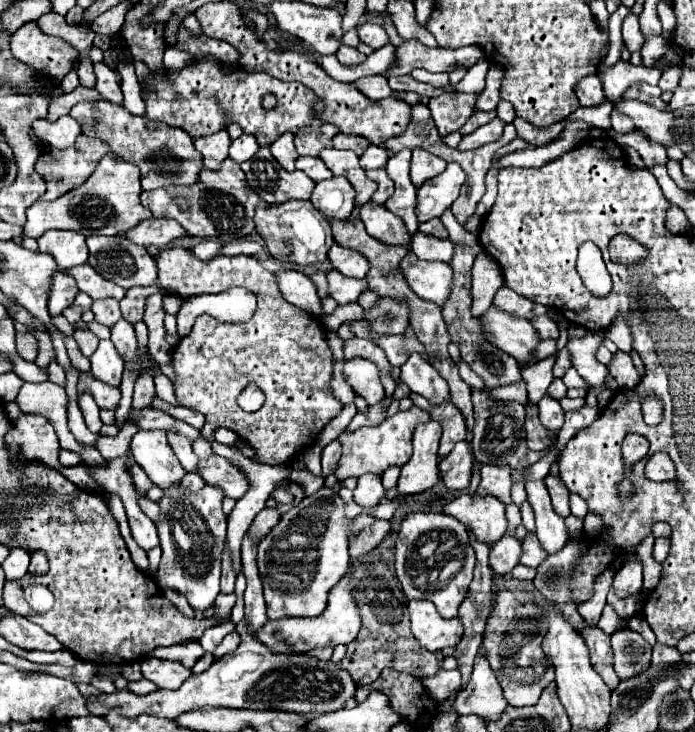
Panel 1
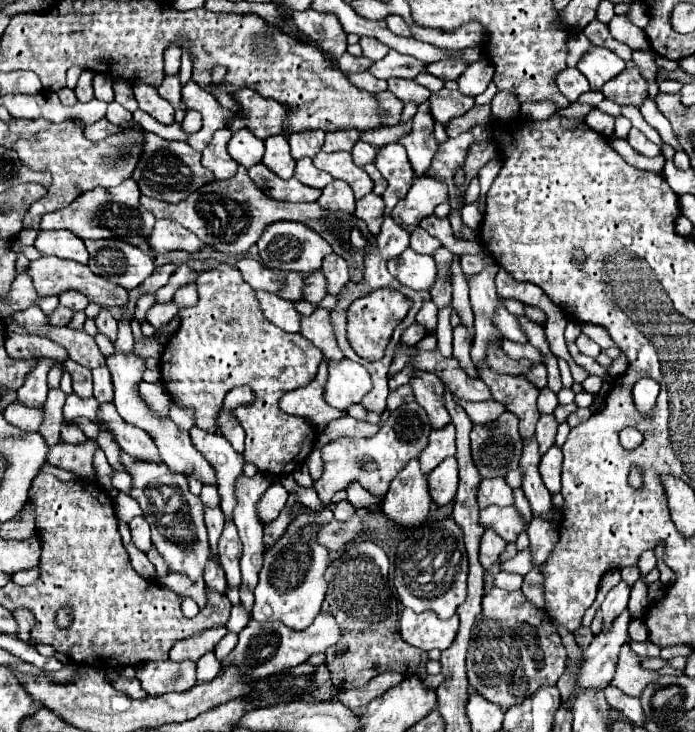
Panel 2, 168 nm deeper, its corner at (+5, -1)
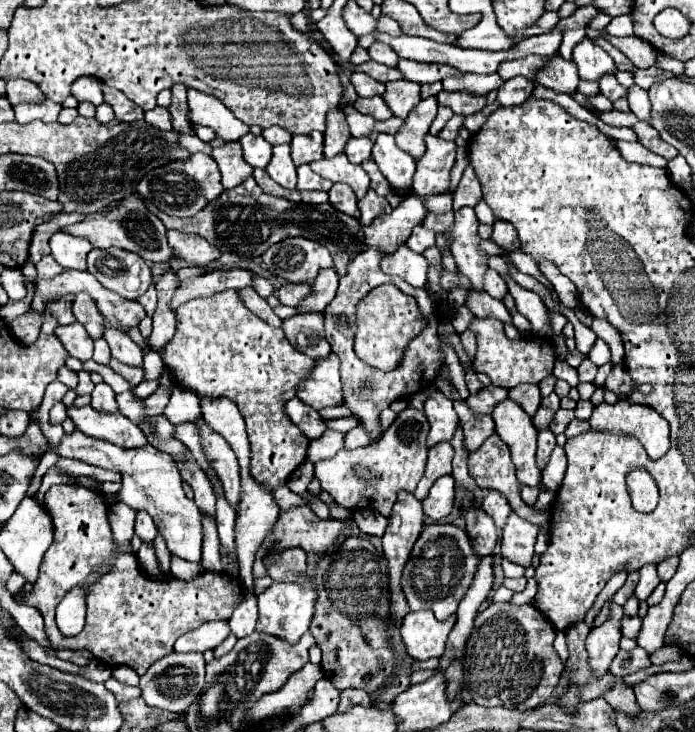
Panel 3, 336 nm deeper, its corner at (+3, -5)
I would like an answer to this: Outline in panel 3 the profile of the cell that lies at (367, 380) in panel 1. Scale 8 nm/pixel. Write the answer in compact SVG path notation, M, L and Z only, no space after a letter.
M336 354L316 360L316 370L312 370L312 378L308 378L308 382L300 384L298 398L310 404L314 410L344 404L340 358L336 358Z

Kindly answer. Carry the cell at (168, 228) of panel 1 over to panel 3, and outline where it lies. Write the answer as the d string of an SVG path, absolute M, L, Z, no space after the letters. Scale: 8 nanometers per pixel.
M168 230L166 236L168 246L174 250L174 254L194 266L208 266L220 256L220 250L216 250L198 234L182 234L178 230Z

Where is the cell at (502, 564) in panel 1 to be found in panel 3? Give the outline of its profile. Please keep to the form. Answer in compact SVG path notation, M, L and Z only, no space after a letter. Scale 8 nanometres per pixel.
M468 510L466 512L466 532L472 540L472 548L476 550L480 558L494 554L494 548L498 544L498 530L492 518L488 518L488 514L484 514L482 510Z

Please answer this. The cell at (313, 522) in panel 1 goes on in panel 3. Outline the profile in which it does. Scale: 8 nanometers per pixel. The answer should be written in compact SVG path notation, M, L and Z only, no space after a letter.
M306 572L302 574L302 582L276 582L270 588L266 588L262 594L258 594L258 632L274 634L278 638L284 638L292 644L300 640L304 632L308 632L314 606L316 606L316 586L312 584L312 576Z

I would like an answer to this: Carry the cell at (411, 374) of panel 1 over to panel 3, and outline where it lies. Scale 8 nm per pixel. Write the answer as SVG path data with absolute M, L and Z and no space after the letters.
M432 390L424 402L424 412L430 422L428 446L434 446L442 440L450 440L458 426L458 416L452 408L452 400L444 396L442 390Z

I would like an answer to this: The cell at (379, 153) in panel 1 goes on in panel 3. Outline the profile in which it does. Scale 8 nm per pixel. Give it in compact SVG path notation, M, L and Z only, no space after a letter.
M350 138L350 140L348 140L348 146L346 146L346 150L344 150L344 154L348 156L350 162L362 164L364 160L370 158L372 146L374 146L374 142L372 142L370 138Z

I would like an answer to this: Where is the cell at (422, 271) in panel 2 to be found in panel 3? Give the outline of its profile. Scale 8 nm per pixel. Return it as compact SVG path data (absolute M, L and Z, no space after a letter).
M406 244L400 246L396 252L388 254L380 262L384 274L396 274L404 278L414 288L424 288L428 282L428 262L422 254L412 252Z

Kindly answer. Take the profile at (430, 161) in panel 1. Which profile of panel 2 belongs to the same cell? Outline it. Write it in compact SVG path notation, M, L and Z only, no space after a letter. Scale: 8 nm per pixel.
M428 100L418 106L418 112L412 120L410 134L402 136L398 142L406 148L408 160L416 176L424 176L424 172L430 168L430 162L438 150L438 142L434 140L434 118L430 118Z

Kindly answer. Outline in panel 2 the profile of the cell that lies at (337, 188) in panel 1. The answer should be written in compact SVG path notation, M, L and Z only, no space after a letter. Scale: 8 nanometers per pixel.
M332 180L318 198L318 204L334 212L354 212L354 192L344 180Z

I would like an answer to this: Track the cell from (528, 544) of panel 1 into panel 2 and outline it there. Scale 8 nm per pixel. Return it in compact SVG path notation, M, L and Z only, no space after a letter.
M524 550L524 552L518 552L514 558L506 560L500 564L500 570L502 572L510 572L510 574L520 574L520 576L526 576L528 570L532 568L532 558L530 558L530 550Z

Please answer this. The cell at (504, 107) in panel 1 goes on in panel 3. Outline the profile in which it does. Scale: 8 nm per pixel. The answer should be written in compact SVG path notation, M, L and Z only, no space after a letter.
M512 78L502 88L498 88L498 104L502 108L520 106L524 104L534 90L534 84L530 84L526 78Z

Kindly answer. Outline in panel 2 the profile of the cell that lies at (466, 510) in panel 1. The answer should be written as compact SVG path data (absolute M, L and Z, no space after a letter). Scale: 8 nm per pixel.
M488 506L480 512L480 522L484 528L494 528L506 542L516 542L518 534L528 528L514 506Z

